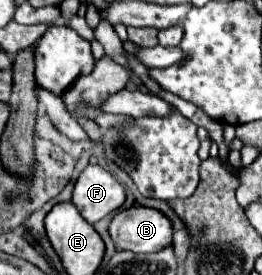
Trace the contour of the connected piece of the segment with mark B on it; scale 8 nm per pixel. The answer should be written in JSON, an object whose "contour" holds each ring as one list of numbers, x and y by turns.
{"contour":[[132,205,130,209,122,209,110,223,108,227,110,237,116,245,118,251,134,251,134,253,154,253,162,251,162,247,168,247,172,243,174,227,172,221,158,209,152,207,142,207,142,205]]}

